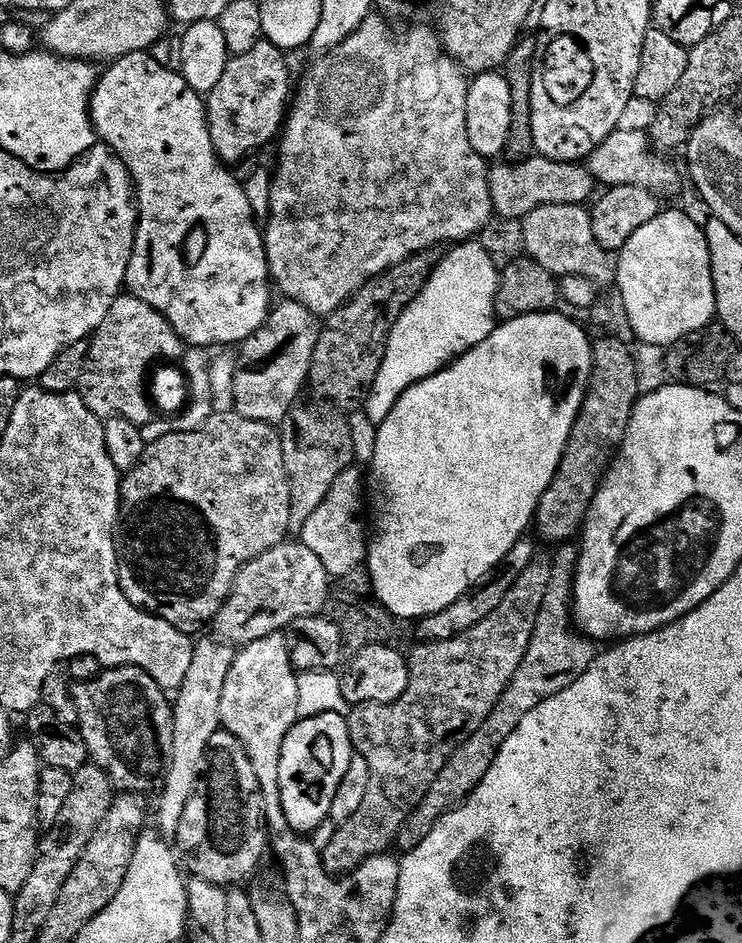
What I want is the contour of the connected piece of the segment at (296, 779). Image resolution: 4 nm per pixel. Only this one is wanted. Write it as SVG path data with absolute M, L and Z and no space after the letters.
M323 713L303 718L286 734L282 758L278 762L278 786L286 822L301 834L312 834L329 819L334 794L349 769L354 749L347 717Z

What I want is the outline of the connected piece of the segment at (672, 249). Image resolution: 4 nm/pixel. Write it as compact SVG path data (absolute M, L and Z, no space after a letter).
M661 210L654 219L646 222L646 226L630 234L617 256L620 257L614 260L614 288L618 290L618 297L628 303L632 323L645 340L661 343L675 340L708 320L709 313L712 313L711 272L714 261L710 258L704 228L696 225L686 213Z

